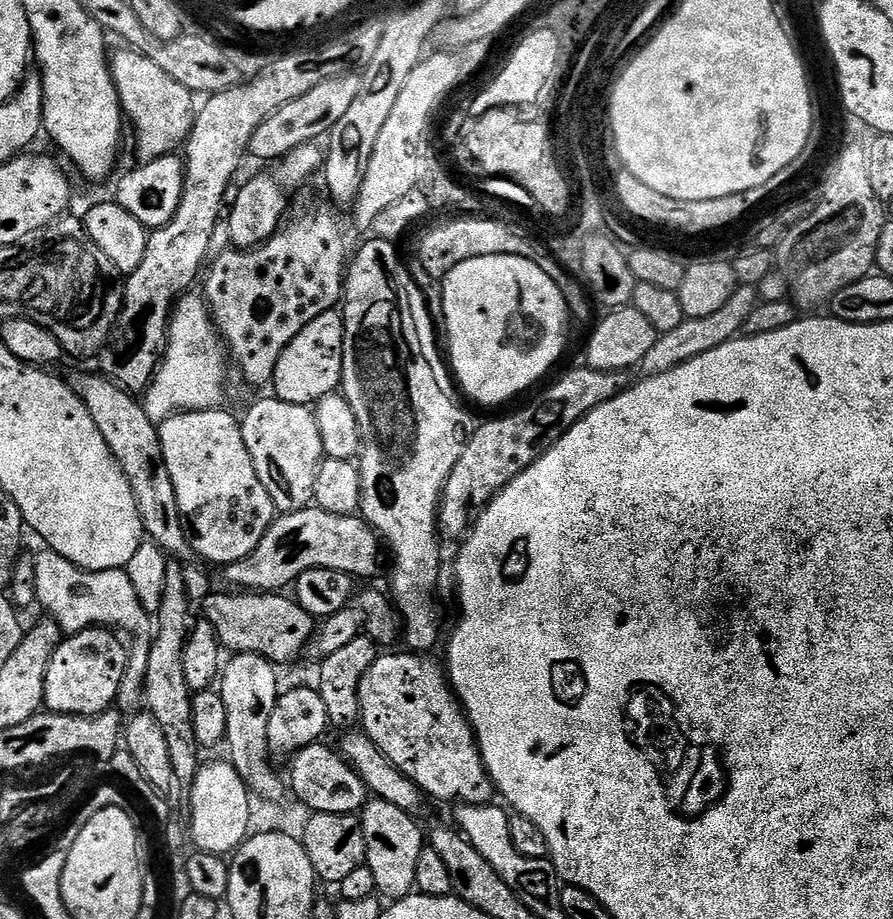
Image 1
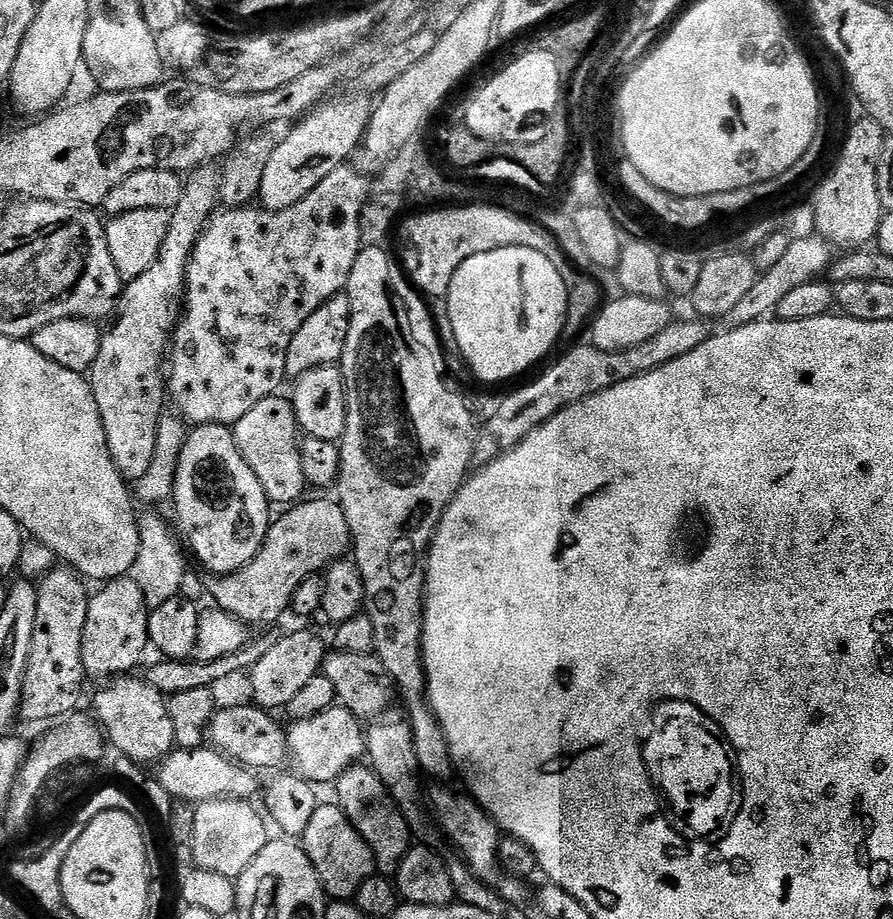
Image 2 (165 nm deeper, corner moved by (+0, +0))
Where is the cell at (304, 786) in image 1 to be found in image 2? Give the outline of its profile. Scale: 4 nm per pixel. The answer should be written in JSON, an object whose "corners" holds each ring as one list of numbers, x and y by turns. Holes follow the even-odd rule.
{"corners":[[248,703,229,709,217,708,208,722,207,743,222,756,236,761,242,768,280,770,288,760,288,738,285,725,275,720,269,709]]}

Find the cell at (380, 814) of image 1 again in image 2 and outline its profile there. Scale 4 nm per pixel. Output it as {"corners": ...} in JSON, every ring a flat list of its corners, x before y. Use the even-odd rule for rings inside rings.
{"corners":[[353,766,344,771,334,781,336,788,335,803,346,814,346,818,362,834,366,846,370,846,372,856,376,860,376,867,381,873,392,874,400,867,402,858,410,847,410,833,408,823,400,807,390,798,386,786,376,777,371,767]]}

